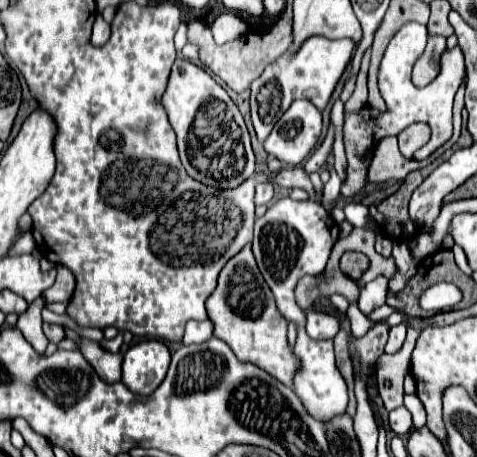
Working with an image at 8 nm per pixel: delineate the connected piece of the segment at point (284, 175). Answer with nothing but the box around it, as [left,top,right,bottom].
[275,167,315,199]

